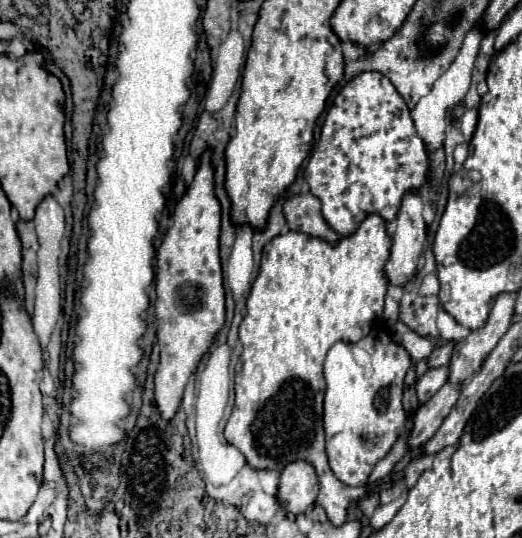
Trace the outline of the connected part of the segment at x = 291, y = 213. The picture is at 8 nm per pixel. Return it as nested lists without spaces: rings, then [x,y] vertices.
[[[311,193],[289,197],[283,203],[283,215],[287,219],[289,229],[293,231],[301,231],[327,241],[339,239],[339,235],[333,229],[329,229],[321,215],[321,201]]]

